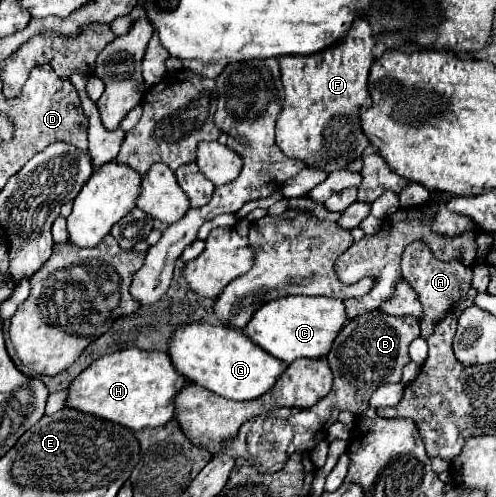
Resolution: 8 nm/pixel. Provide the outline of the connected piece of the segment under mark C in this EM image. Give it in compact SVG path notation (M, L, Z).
M286 296L280 300L272 300L264 304L244 328L246 336L254 340L260 348L270 352L272 356L284 360L286 364L296 358L326 358L338 330L348 322L346 306L338 298L322 298L322 296Z

